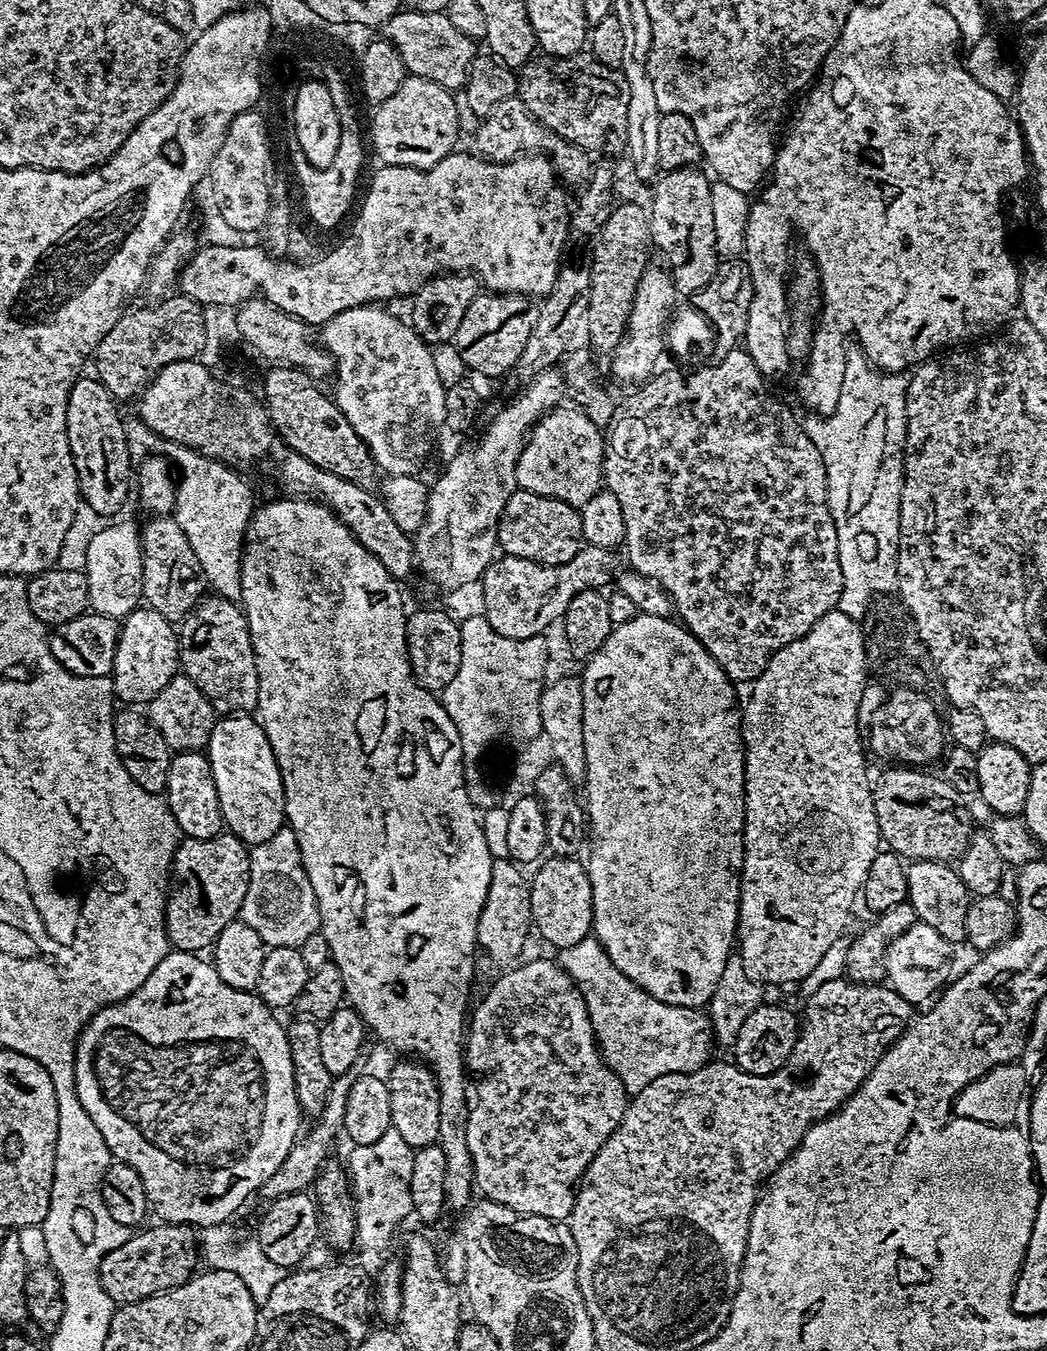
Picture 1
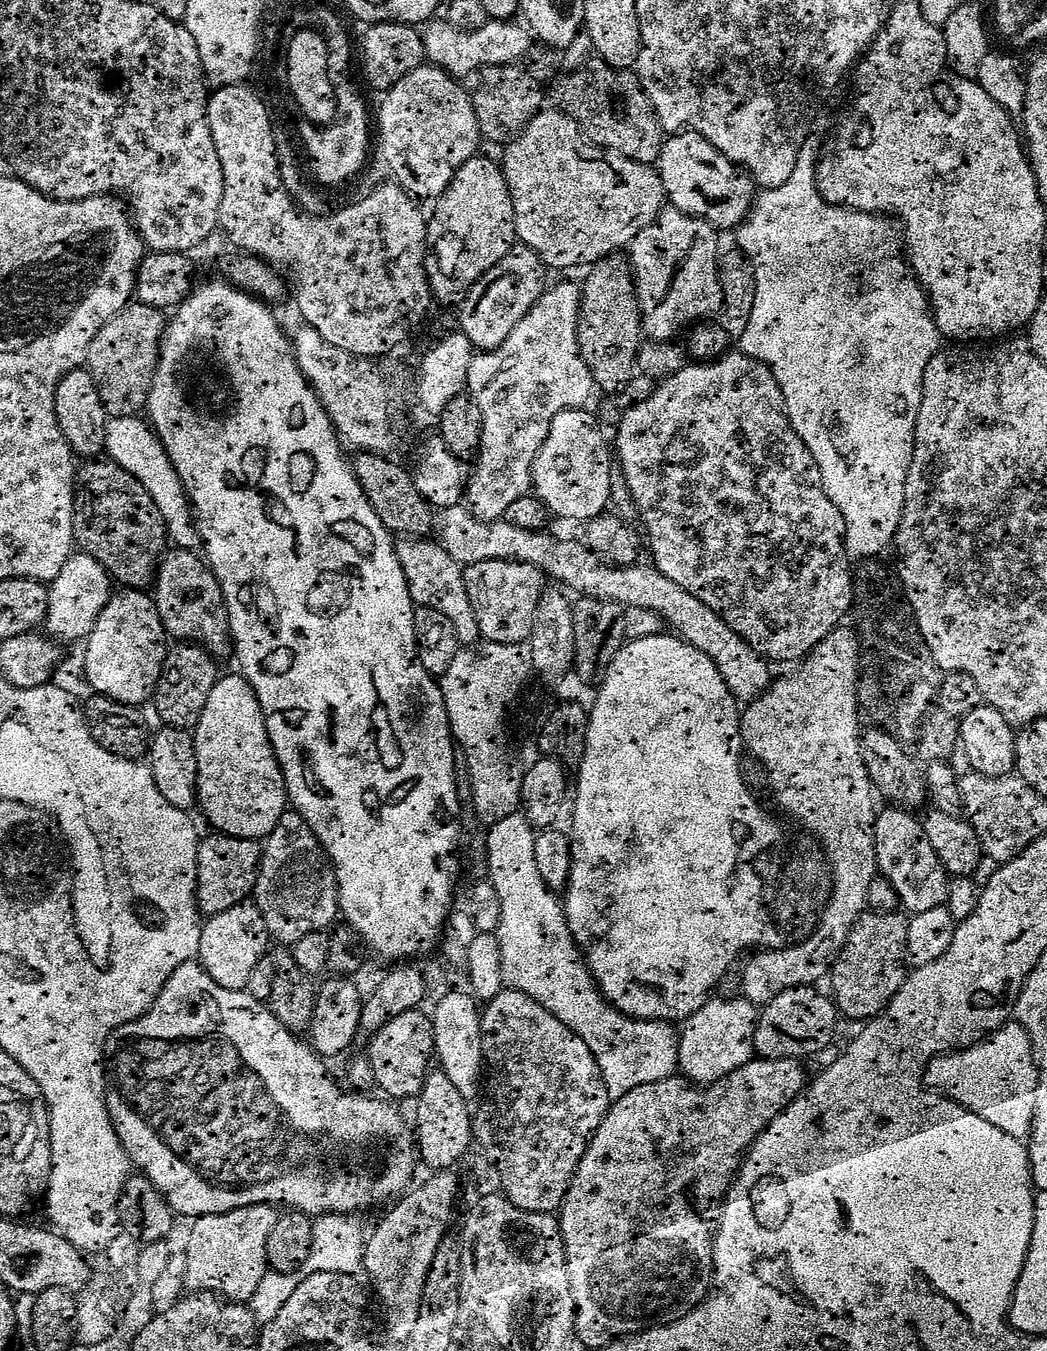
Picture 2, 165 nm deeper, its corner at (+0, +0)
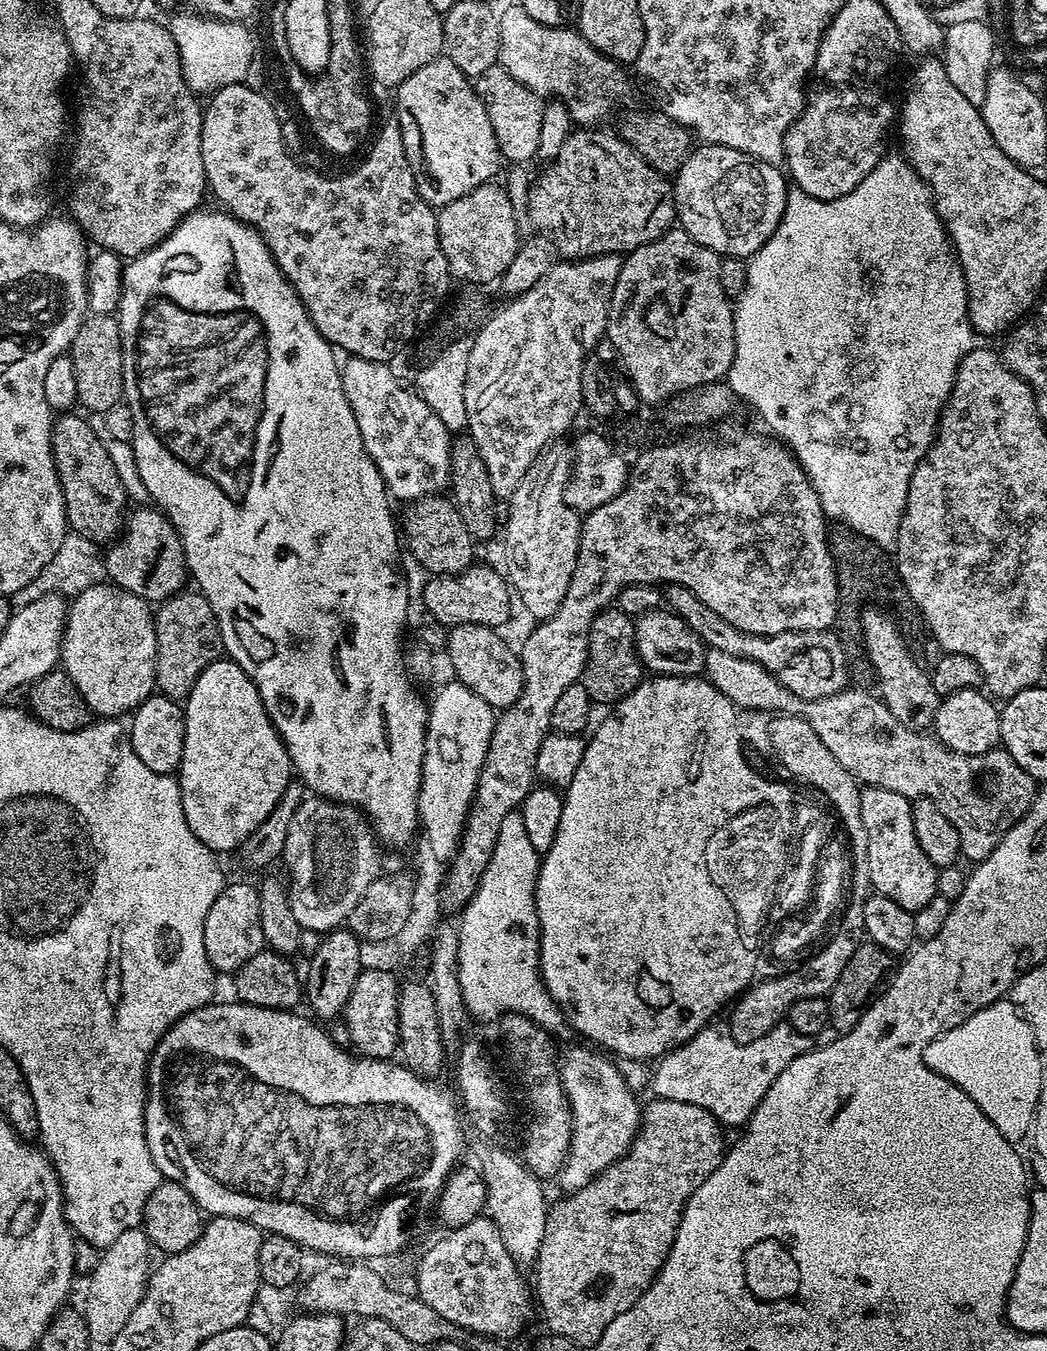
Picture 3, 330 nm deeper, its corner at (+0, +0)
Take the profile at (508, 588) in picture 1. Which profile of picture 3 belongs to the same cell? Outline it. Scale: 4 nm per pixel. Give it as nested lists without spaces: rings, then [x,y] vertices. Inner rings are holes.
[[[480,562],[473,563],[465,572],[459,572],[457,576],[429,575],[424,584],[424,608],[427,615],[440,624],[451,626],[454,624],[481,624],[487,628],[503,629],[503,624],[512,616],[512,600],[514,604],[514,592],[510,587],[503,571],[495,572],[492,568]]]

